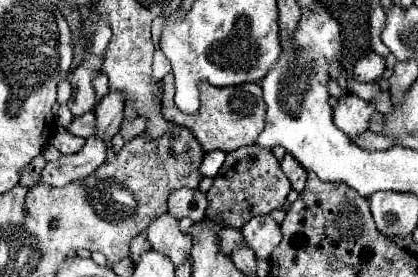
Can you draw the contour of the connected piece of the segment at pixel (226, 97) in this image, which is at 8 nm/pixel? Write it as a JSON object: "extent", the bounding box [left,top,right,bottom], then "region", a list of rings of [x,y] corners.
{"extent":[162,74,266,152],"region":[[[168,74],[162,80],[162,114],[168,122],[190,128],[196,140],[202,144],[206,152],[222,150],[232,152],[242,146],[254,144],[258,134],[264,128],[264,112],[266,104],[262,100],[262,88],[258,84],[240,84],[232,88],[216,88],[208,82],[200,82],[200,108],[196,114],[184,114],[174,106],[174,76]]]}

